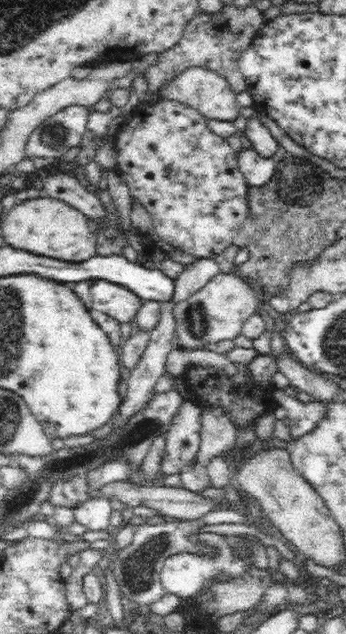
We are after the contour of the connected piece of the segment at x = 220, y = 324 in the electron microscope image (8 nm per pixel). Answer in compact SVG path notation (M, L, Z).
M220 272L200 291L171 305L174 345L182 351L200 351L208 345L240 337L244 323L256 314L260 301L259 294L238 274Z

